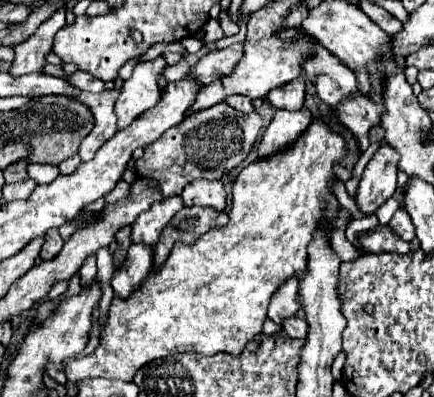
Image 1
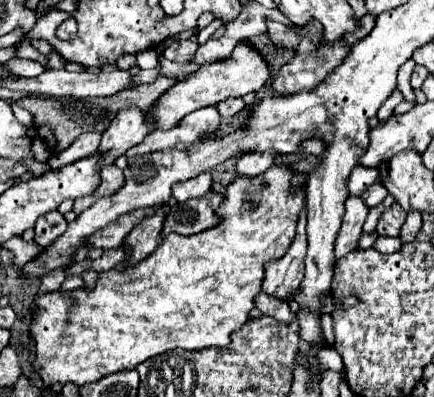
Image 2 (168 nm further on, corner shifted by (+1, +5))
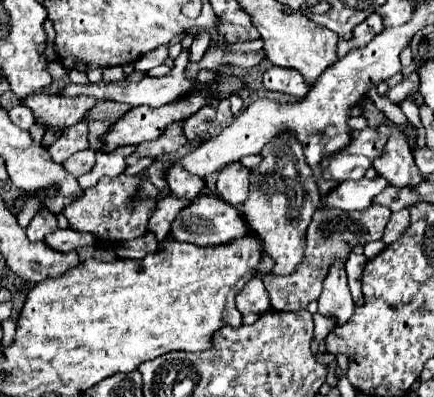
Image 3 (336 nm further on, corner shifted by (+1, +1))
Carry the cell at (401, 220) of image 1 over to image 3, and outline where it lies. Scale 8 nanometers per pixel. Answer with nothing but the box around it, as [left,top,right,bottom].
[263,205,391,311]

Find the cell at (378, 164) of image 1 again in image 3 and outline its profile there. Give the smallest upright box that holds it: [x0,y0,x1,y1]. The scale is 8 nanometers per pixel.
[319,265,353,325]

